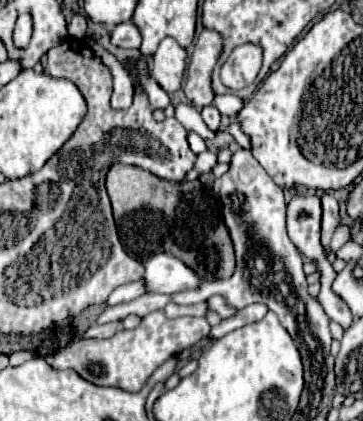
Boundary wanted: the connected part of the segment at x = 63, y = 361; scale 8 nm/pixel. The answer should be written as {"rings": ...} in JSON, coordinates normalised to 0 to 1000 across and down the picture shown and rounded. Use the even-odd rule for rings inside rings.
{"rings":[[[449,736],[416,741],[388,755],[388,770],[366,784],[328,784],[306,803],[267,808],[267,803],[234,803],[196,812],[174,831],[163,831],[140,860],[146,874],[207,879],[223,898],[245,903],[267,917],[322,917],[350,931],[383,931],[388,917],[405,907],[405,898],[421,888],[421,879],[466,855],[471,846],[488,846],[499,831],[521,827],[559,798],[570,798],[581,784],[570,755],[543,751],[504,751],[504,755],[460,755]]]}

